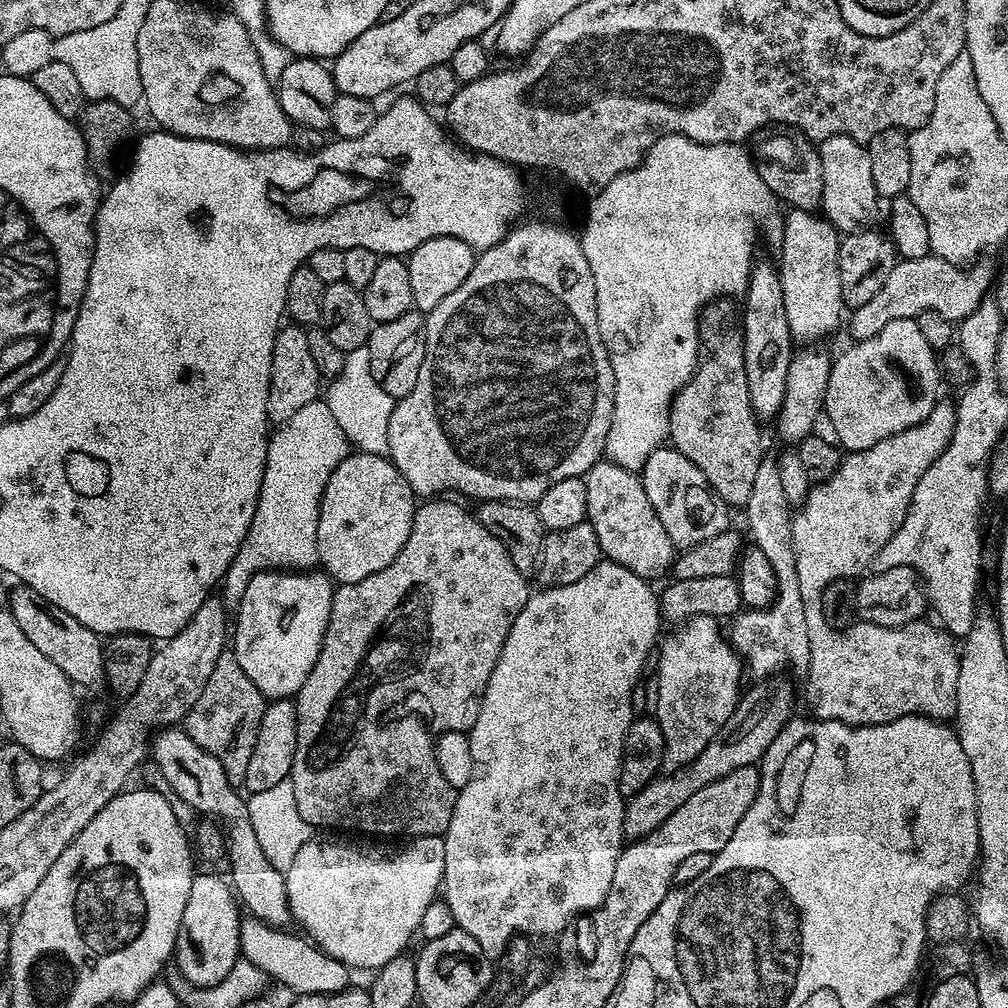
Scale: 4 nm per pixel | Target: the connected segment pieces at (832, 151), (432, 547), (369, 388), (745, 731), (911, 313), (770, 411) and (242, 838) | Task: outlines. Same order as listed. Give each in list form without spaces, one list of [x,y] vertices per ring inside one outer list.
[[[834,134],[819,141],[822,158],[822,198],[820,208],[824,219],[830,221],[841,234],[868,230],[882,216],[882,198],[874,186],[874,174],[870,167],[870,154],[861,141],[846,134]]]
[[[425,499],[417,507],[414,514],[414,522],[410,526],[410,538],[406,542],[406,546],[402,546],[402,550],[398,550],[398,558],[394,558],[394,562],[390,562],[389,567],[386,570],[378,570],[378,574],[370,574],[370,578],[362,578],[362,582],[341,584],[333,591],[332,605],[330,606],[330,622],[326,626],[326,634],[322,642],[322,650],[318,654],[318,662],[314,662],[314,670],[310,670],[306,682],[302,682],[302,690],[297,692],[294,697],[296,717],[298,718],[298,746],[294,750],[294,766],[292,767],[290,779],[294,786],[294,802],[298,802],[298,814],[302,814],[302,818],[306,818],[306,822],[313,829],[349,828],[352,832],[365,832],[368,836],[408,836],[404,838],[415,838],[418,836],[443,837],[445,830],[450,826],[450,818],[454,814],[454,806],[456,805],[457,789],[452,788],[450,782],[446,782],[446,777],[442,775],[442,770],[438,770],[436,739],[443,732],[469,733],[472,731],[474,722],[478,722],[478,710],[482,706],[486,682],[490,682],[490,674],[494,674],[494,666],[498,666],[498,658],[502,654],[502,646],[510,634],[510,626],[514,626],[514,618],[518,618],[518,613],[522,610],[522,606],[526,606],[530,595],[530,587],[528,588],[528,584],[530,584],[529,577],[522,575],[518,570],[518,566],[514,566],[514,562],[510,562],[510,554],[506,550],[506,546],[502,546],[502,542],[498,542],[498,538],[494,538],[494,534],[490,534],[490,530],[486,530],[486,526],[482,526],[482,522],[478,522],[476,516],[471,511],[467,512],[462,505],[455,504],[452,500],[455,499]]]
[[[367,345],[359,347],[358,350],[350,351],[345,355],[343,370],[340,374],[335,377],[329,384],[331,384],[329,390],[327,387],[324,401],[330,406],[330,410],[333,411],[334,418],[337,419],[338,424],[340,425],[342,432],[346,434],[346,438],[348,442],[357,450],[366,453],[374,453],[376,455],[385,455],[388,451],[389,446],[389,436],[388,436],[388,428],[389,428],[389,420],[390,414],[393,412],[393,406],[395,404],[395,400],[392,399],[392,396],[386,394],[386,390],[383,390],[382,386],[378,385],[378,382],[375,381],[374,376],[370,372],[370,350]]]
[[[769,678],[763,682],[753,683],[752,689],[745,691],[736,703],[736,708],[726,718],[726,722],[710,738],[706,750],[694,758],[694,762],[685,764],[683,768],[669,771],[659,778],[650,781],[638,794],[627,797],[622,818],[622,830],[625,841],[641,840],[646,834],[656,832],[690,794],[698,794],[702,786],[710,786],[710,782],[718,782],[718,778],[726,778],[734,770],[751,764],[759,765],[764,759],[766,750],[770,750],[770,742],[778,738],[780,731],[793,719],[792,707],[796,704],[796,692],[792,684],[784,678]]]
[[[927,255],[913,260],[901,259],[890,270],[886,282],[882,282],[878,294],[870,298],[870,302],[862,302],[851,313],[852,321],[848,324],[848,332],[853,341],[874,338],[878,330],[885,328],[890,322],[899,320],[915,320],[924,311],[934,311],[951,322],[965,320],[974,309],[985,303],[987,294],[994,284],[994,268],[988,264],[973,263],[971,266],[951,264],[941,256]]]
[[[757,259],[753,263],[742,303],[744,365],[746,382],[750,382],[750,402],[761,421],[775,421],[786,398],[786,378],[794,355],[794,341],[790,322],[786,322],[786,302],[782,302],[780,269],[773,261],[771,264],[768,260]]]
[[[180,726],[159,729],[151,737],[150,760],[156,763],[161,778],[168,783],[167,791],[175,799],[189,804],[193,813],[201,817],[218,818],[226,829],[227,875],[243,911],[263,924],[272,925],[276,930],[288,926],[284,924],[291,925],[293,918],[292,911],[288,908],[285,873],[270,866],[270,860],[263,853],[262,846],[258,846],[254,826],[250,826],[247,799],[226,778],[222,762],[218,762],[214,754],[206,754],[206,750],[202,750],[198,742],[191,740]]]

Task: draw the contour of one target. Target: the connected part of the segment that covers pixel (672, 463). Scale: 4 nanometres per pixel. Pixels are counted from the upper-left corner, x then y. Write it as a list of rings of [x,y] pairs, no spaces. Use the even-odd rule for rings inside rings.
[[[661,446],[654,449],[650,458],[646,458],[642,473],[646,498],[650,498],[650,506],[658,514],[666,534],[670,534],[670,542],[678,550],[698,546],[698,542],[706,542],[706,538],[714,538],[714,534],[729,531],[729,505],[725,504],[715,490],[706,482],[706,474],[686,458],[674,446]]]

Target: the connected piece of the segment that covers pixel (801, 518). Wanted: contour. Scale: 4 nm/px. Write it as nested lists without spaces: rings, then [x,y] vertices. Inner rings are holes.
[[[938,402],[922,422],[882,442],[874,442],[874,446],[866,450],[848,452],[840,461],[840,468],[834,470],[829,480],[821,480],[815,486],[809,487],[808,497],[795,509],[792,518],[794,562],[798,562],[798,586],[802,590],[802,610],[824,614],[822,594],[830,582],[863,577],[875,565],[880,546],[890,542],[892,535],[902,526],[922,474],[926,474],[926,470],[934,466],[942,450],[946,450],[954,434],[955,421],[956,404]]]

